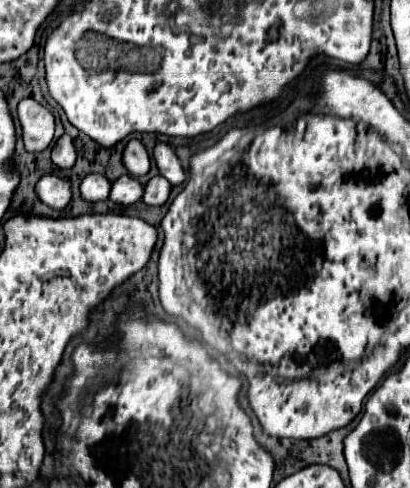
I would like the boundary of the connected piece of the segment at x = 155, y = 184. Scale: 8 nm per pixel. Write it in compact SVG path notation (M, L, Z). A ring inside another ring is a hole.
M157 175L157 177L149 179L149 183L145 185L141 201L147 205L163 205L169 197L169 191L171 191L171 185L167 183L167 179Z

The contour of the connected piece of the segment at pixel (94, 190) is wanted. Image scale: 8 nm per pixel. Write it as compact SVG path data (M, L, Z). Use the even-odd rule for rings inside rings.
M89 173L83 177L79 191L85 201L103 201L109 197L109 187L111 187L111 183L107 181L105 175Z

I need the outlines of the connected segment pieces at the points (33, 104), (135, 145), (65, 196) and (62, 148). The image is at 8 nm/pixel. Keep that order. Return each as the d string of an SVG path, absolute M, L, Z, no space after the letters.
M23 99L17 107L17 117L23 129L23 145L29 153L37 153L47 149L53 141L55 121L47 107L37 103L35 99Z
M131 139L131 141L125 145L125 151L123 151L123 165L127 167L127 171L129 171L133 177L145 175L145 173L149 171L149 167L151 167L149 153L147 153L145 147L141 145L141 141Z
M43 175L35 185L35 193L51 209L63 209L71 201L71 185L55 175Z
M65 133L53 147L51 151L51 159L57 167L61 169L71 169L75 165L75 145L73 145L73 139Z

